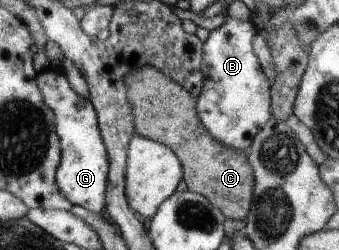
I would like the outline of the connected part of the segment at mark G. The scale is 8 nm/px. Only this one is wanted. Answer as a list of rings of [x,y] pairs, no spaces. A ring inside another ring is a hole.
[[[49,66],[39,74],[39,86],[47,94],[47,106],[59,118],[59,138],[63,138],[63,166],[57,170],[58,186],[74,205],[91,212],[105,212],[109,156],[103,142],[97,113],[90,99],[71,88],[63,72]]]

